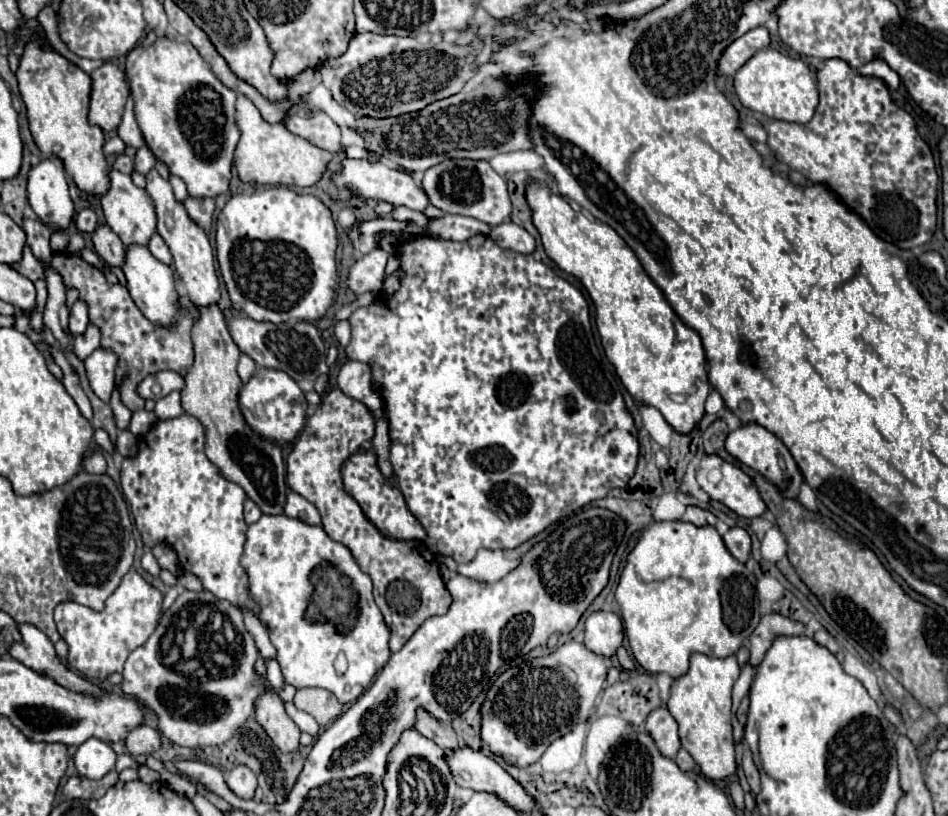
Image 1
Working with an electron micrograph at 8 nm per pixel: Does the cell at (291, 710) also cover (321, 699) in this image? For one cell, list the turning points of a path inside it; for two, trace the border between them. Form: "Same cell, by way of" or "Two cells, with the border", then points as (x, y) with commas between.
Two cells, with the border (293, 702), (298, 710), (303, 710), (310, 714), (322, 728)

